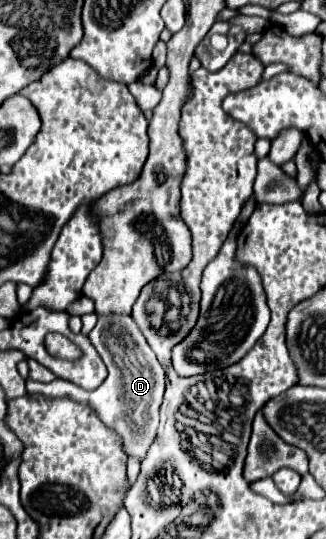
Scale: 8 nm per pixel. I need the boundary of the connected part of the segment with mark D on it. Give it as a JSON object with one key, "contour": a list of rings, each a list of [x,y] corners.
{"contour":[[[98,315],[98,323],[90,331],[88,339],[92,341],[92,345],[96,345],[96,351],[100,353],[100,357],[108,367],[108,377],[98,389],[84,391],[82,387],[72,387],[72,383],[68,381],[42,383],[28,378],[27,394],[43,394],[50,397],[66,395],[90,405],[98,413],[98,417],[106,423],[106,427],[114,429],[122,437],[126,453],[128,455],[134,453],[142,459],[146,449],[154,441],[158,429],[158,409],[162,403],[164,381],[166,381],[164,369],[130,315],[106,315],[106,317]]]}

